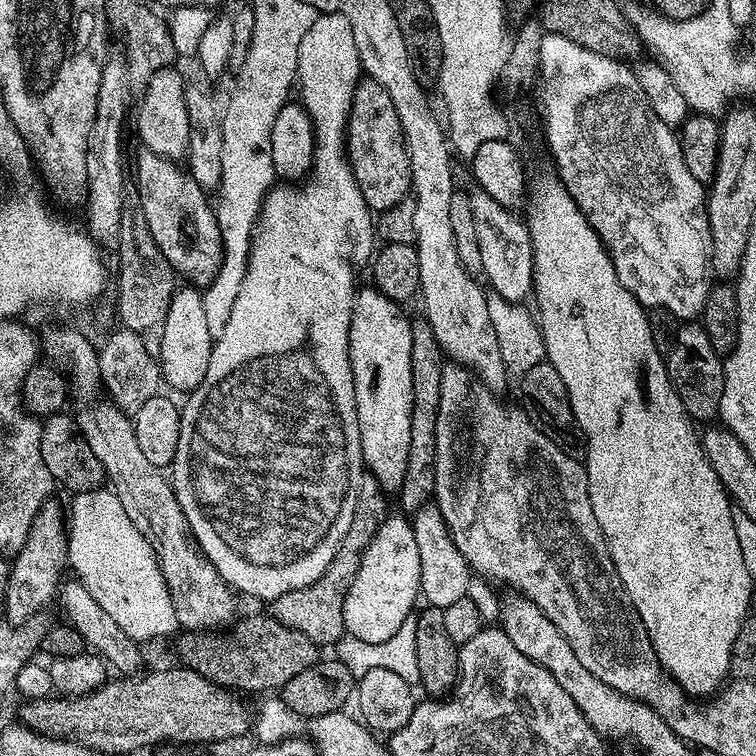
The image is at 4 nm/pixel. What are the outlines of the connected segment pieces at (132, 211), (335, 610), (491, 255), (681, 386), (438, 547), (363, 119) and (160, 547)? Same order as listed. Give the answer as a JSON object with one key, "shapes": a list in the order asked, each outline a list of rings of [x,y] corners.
{"shapes":[[[[134,190],[124,197],[124,209],[118,225],[120,232],[120,298],[114,303],[114,312],[119,323],[134,330],[142,338],[142,346],[150,354],[159,357],[166,348],[168,335],[168,315],[172,298],[178,291],[177,273],[173,272],[170,262],[158,250],[150,226],[146,226],[146,214],[142,214],[140,196]]],[[[365,475],[360,483],[358,502],[354,506],[354,519],[350,522],[350,530],[346,538],[338,546],[338,554],[330,562],[326,574],[318,578],[310,586],[302,590],[294,590],[290,594],[282,594],[277,600],[271,601],[270,615],[278,622],[290,626],[294,630],[302,630],[306,638],[310,638],[316,645],[334,646],[345,635],[344,631],[344,595],[348,592],[350,582],[354,582],[354,574],[358,574],[358,566],[362,562],[362,554],[370,546],[370,542],[376,536],[377,530],[384,525],[389,515],[389,497],[385,495],[376,481],[376,477]]],[[[476,190],[470,195],[470,208],[474,214],[474,226],[478,233],[478,247],[482,250],[482,276],[492,283],[491,291],[506,298],[511,304],[527,301],[533,295],[534,254],[528,225],[519,220],[511,208],[503,208],[490,194]]],[[[684,322],[679,325],[676,337],[672,340],[672,349],[667,349],[666,363],[668,376],[672,379],[674,390],[693,421],[712,422],[719,417],[724,385],[724,360],[710,346],[703,323]]],[[[436,503],[423,504],[413,513],[410,523],[418,546],[420,596],[428,599],[425,601],[433,608],[454,606],[454,602],[465,599],[470,592],[470,569],[466,558],[462,558],[462,552],[454,546],[454,538],[450,538],[450,530],[446,530],[446,522]]],[[[364,78],[356,85],[348,115],[346,143],[348,161],[358,182],[358,190],[362,190],[362,198],[366,198],[373,213],[390,210],[390,206],[406,199],[412,187],[412,171],[402,122],[398,122],[398,110],[394,110],[390,94],[386,94],[378,82]]],[[[111,402],[103,403],[88,404],[81,410],[78,415],[79,429],[91,453],[102,464],[110,491],[118,498],[118,502],[122,502],[122,510],[126,510],[130,522],[134,522],[138,534],[150,542],[162,576],[168,583],[177,625],[189,632],[224,630],[222,628],[237,619],[237,597],[233,589],[229,588],[218,570],[214,570],[212,563],[196,547],[182,514],[182,506],[178,506],[171,479],[142,454],[129,415]]]]}

